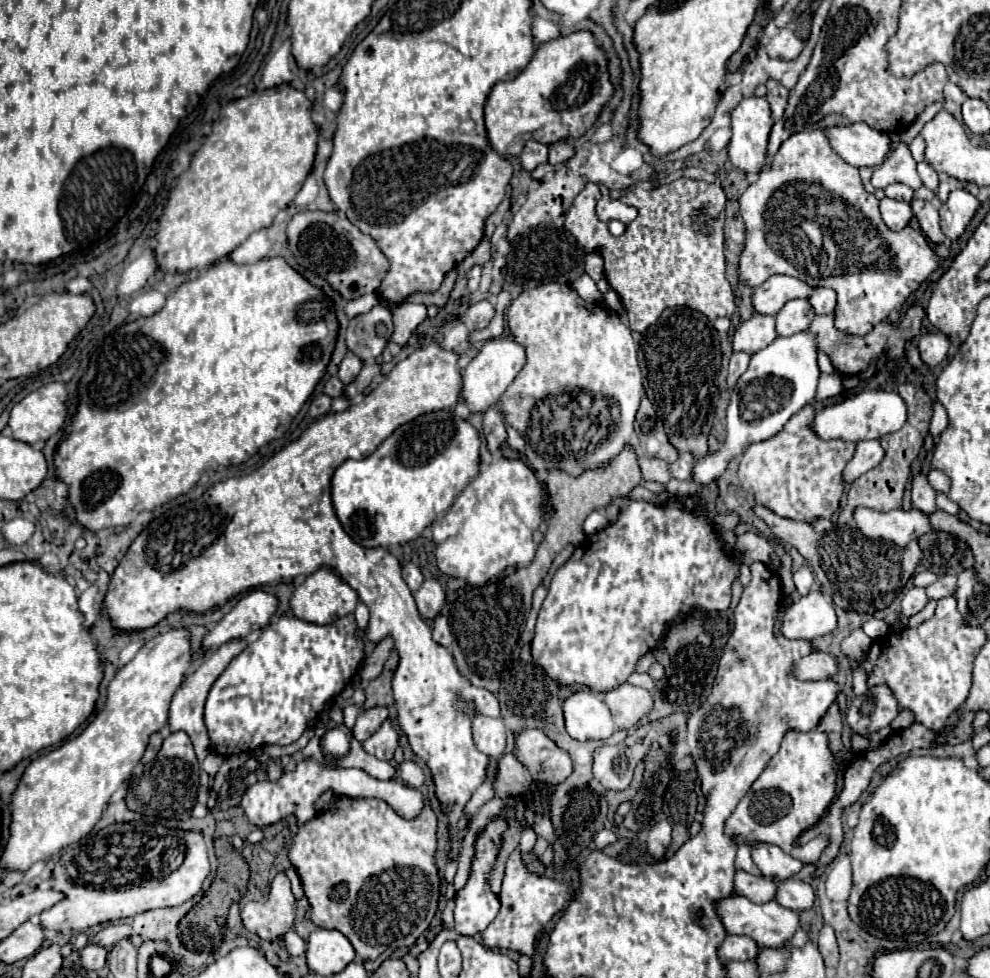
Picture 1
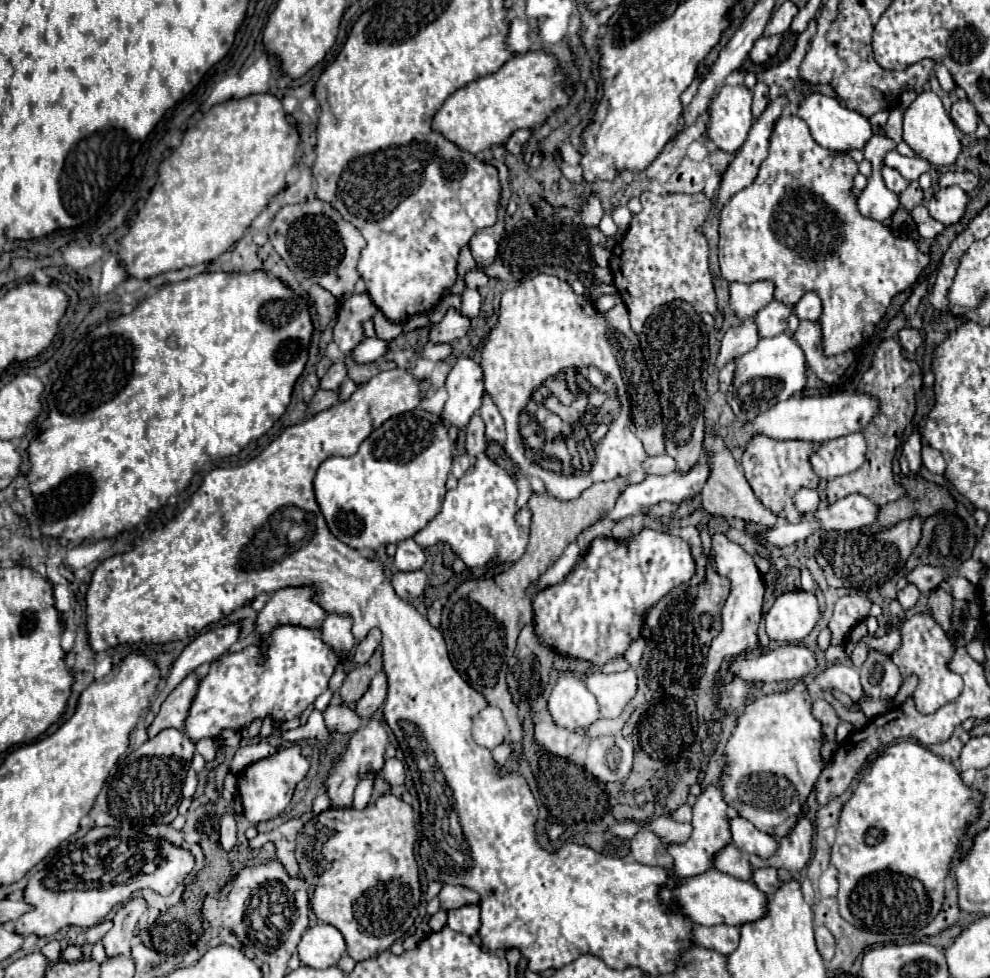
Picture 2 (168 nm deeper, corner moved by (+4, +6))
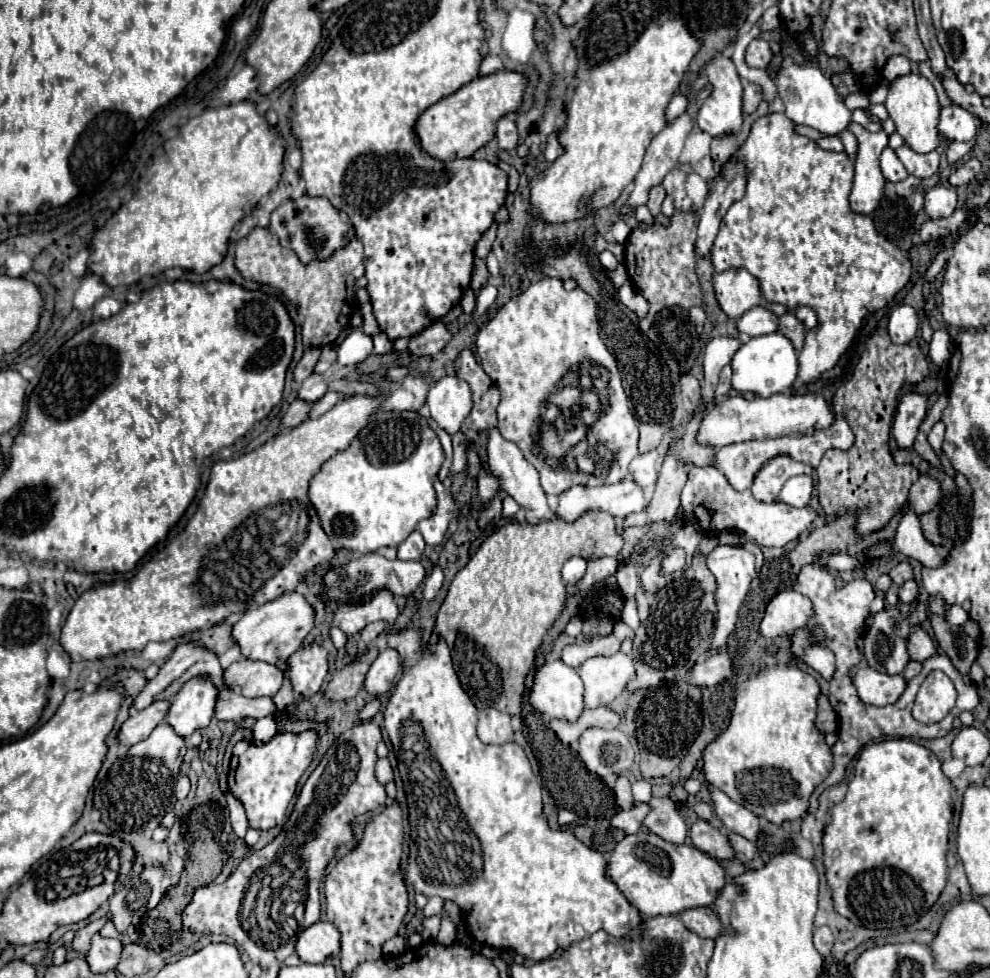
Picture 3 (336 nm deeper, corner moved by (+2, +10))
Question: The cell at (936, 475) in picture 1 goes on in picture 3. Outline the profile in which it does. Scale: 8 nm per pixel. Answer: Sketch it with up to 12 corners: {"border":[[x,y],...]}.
{"border":[[938,421],[930,435],[928,443],[942,455],[942,443],[944,443],[944,423]]}

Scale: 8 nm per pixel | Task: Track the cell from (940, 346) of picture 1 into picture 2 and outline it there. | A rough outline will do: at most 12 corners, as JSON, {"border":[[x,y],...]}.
{"border":[[912,327],[898,331],[902,347],[910,352],[910,343],[922,343],[920,333]]}

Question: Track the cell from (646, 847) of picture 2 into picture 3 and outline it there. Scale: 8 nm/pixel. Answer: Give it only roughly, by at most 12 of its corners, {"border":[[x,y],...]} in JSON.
{"border":[[626,835],[608,877],[644,917],[714,907],[726,871],[694,845]]}

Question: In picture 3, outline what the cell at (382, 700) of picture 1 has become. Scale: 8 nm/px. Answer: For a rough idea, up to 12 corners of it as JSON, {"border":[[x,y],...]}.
{"border":[[370,647],[336,671],[324,691],[332,701],[354,697],[378,657]]}

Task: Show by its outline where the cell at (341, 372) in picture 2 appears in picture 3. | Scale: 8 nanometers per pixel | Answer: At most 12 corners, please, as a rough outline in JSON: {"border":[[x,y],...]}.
{"border":[[312,373],[298,397],[314,403],[328,391],[324,375]]}

